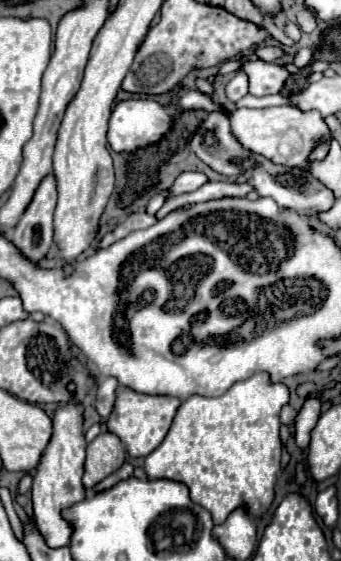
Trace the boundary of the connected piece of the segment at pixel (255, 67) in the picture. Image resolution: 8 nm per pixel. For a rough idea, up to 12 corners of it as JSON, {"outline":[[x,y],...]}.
{"outline":[[245,62],[249,94],[277,94],[291,76],[283,66]]}

